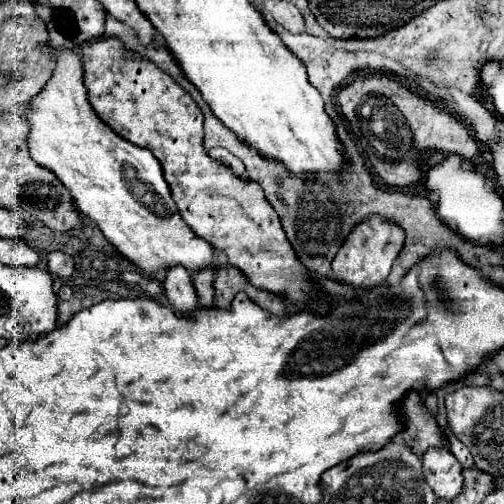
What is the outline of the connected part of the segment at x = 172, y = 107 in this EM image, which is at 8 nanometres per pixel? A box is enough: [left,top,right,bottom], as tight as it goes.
[81,38,329,314]

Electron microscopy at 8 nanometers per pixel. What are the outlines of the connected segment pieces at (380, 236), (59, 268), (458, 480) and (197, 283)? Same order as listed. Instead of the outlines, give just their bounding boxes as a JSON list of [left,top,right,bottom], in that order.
[[331,216,405,288],[47,252,73,278],[423,448,463,500],[193,266,215,306]]

